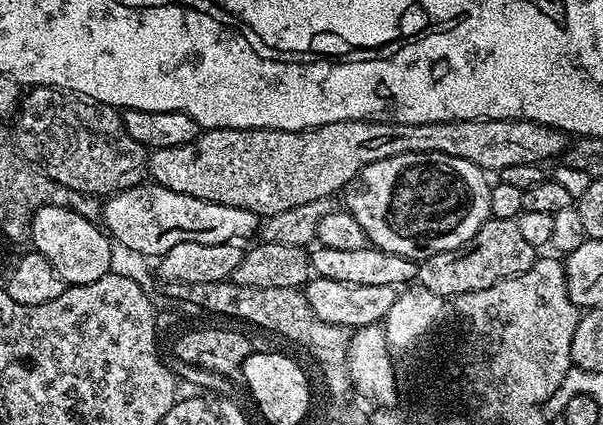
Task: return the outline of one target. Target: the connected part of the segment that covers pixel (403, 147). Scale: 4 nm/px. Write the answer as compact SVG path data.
M371 119L360 121L336 121L328 125L310 127L306 131L273 131L267 127L215 127L206 129L199 134L196 141L188 145L172 145L172 149L153 149L149 152L150 166L148 175L159 187L167 187L176 193L184 193L188 197L196 197L204 201L212 201L220 205L232 205L236 209L248 209L260 217L269 217L276 213L284 213L284 209L296 209L296 205L308 205L308 201L320 201L330 199L334 194L341 192L354 180L364 168L372 165L372 161L380 161L384 157L396 157L400 153L444 153L448 157L460 157L464 161L472 161L472 165L482 168L487 173L501 173L508 169L508 165L528 165L536 163L546 165L549 159L554 159L558 154L565 152L568 147L566 132L558 127L549 127L543 123L533 123L527 119L457 119L456 121L432 121L424 125L408 125L407 123L373 123Z

